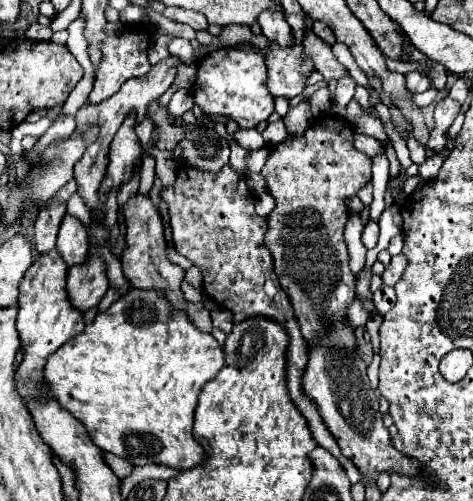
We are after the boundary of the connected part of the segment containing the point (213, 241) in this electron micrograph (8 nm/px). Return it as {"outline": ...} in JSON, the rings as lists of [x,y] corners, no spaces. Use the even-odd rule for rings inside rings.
{"outline":[[[179,162],[177,180],[173,186],[161,190],[161,198],[169,206],[173,242],[177,252],[189,258],[199,268],[203,276],[205,294],[211,300],[215,300],[219,306],[233,312],[233,324],[241,324],[247,318],[263,316],[275,320],[287,330],[289,346],[287,346],[285,376],[287,376],[289,396],[295,408],[307,420],[309,432],[317,440],[317,444],[327,448],[335,458],[339,458],[339,462],[343,462],[351,484],[359,482],[361,480],[359,470],[355,470],[351,460],[343,458],[335,438],[327,434],[327,428],[323,428],[321,424],[323,420],[319,420],[319,412],[315,412],[315,404],[311,404],[311,400],[303,396],[301,376],[307,364],[305,338],[299,330],[295,316],[291,314],[291,304],[287,300],[287,294],[283,292],[283,288],[279,288],[279,280],[273,272],[271,254],[263,244],[267,222],[265,218],[255,214],[255,200],[251,190],[247,188],[245,176],[233,170],[229,164],[221,168],[221,174],[215,174],[195,168],[187,162]]]}

